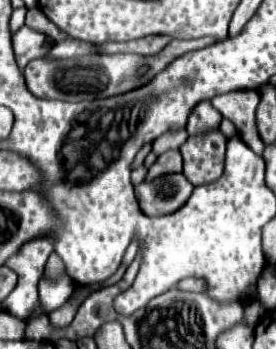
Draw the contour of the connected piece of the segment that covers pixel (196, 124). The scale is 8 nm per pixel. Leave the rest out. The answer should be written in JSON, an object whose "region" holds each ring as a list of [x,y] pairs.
{"region":[[[210,101],[198,103],[198,107],[194,107],[194,113],[188,119],[186,131],[188,131],[190,137],[194,137],[198,133],[200,135],[202,133],[210,133],[210,131],[216,131],[220,127],[220,121],[222,121],[222,117],[220,117],[218,111],[212,109]]]}

